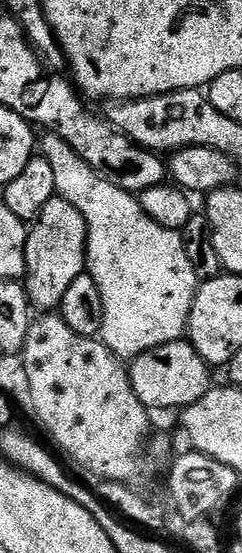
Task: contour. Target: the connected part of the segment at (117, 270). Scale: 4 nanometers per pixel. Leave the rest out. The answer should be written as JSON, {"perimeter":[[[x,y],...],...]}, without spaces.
{"perimeter":[[[45,133],[39,141],[40,156],[51,163],[51,171],[55,175],[56,196],[61,197],[85,220],[85,264],[91,279],[95,279],[95,287],[99,287],[99,295],[103,303],[103,323],[99,339],[117,357],[132,359],[148,349],[163,347],[163,343],[182,340],[189,327],[189,312],[197,294],[199,279],[195,275],[195,267],[187,260],[187,251],[183,251],[181,233],[175,229],[159,227],[151,215],[143,211],[140,200],[134,194],[115,187],[115,183],[107,183],[103,175],[99,175],[59,135]]]}

